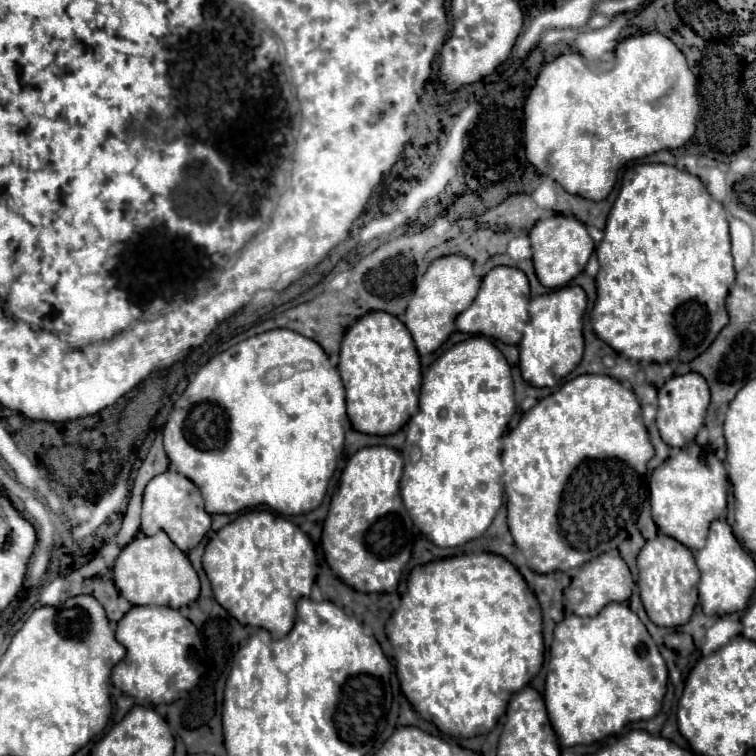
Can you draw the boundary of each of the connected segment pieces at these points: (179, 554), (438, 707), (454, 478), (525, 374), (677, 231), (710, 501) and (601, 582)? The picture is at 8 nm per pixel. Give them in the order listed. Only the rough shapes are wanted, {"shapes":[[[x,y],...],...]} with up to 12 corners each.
{"shapes":[[[140,532],[114,564],[134,606],[180,608],[200,594],[186,554]],[[506,558],[412,568],[386,622],[404,696],[488,734],[544,662]],[[484,336],[424,374],[403,427],[414,526],[454,548],[508,492],[510,366]],[[586,294],[531,296],[518,344],[526,384],[552,388],[580,364]],[[668,164],[622,176],[594,334],[690,362],[728,324],[726,210]],[[668,458],[650,478],[658,530],[690,550],[726,510],[720,460]],[[616,552],[584,564],[570,588],[580,590],[578,616],[596,616],[626,602],[632,574]]]}

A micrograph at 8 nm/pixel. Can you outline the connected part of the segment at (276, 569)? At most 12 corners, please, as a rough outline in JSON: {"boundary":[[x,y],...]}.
{"boundary":[[252,510],[206,544],[216,602],[290,632],[317,563],[290,520]]}

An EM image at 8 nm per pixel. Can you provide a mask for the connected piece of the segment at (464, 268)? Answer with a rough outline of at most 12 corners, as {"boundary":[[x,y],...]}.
{"boundary":[[468,258],[430,264],[404,314],[420,356],[438,350],[480,278]]}

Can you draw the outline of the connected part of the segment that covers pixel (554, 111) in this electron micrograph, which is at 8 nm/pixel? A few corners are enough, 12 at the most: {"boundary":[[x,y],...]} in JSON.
{"boundary":[[654,32],[612,70],[564,54],[524,104],[525,153],[604,200],[626,162],[684,146],[696,78]]}

